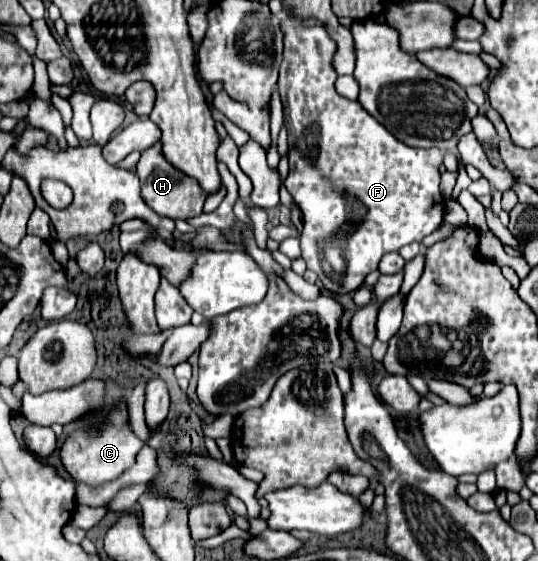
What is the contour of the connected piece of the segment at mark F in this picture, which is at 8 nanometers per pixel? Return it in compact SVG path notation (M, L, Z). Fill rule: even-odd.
M283 17L283 19L281 19L281 29L283 29L283 33L285 33L285 53L283 53L283 63L281 63L281 71L279 71L279 83L277 83L277 87L279 87L279 95L281 95L281 103L283 103L283 119L285 119L285 129L287 129L287 135L289 135L289 177L287 177L287 179L285 179L285 187L287 187L287 191L289 191L289 193L291 193L291 197L293 197L293 199L295 199L295 203L297 203L297 207L299 207L299 209L301 209L301 213L303 213L303 231L301 231L301 257L303 257L303 259L305 259L305 263L307 263L307 269L311 269L311 271L315 271L315 273L317 273L317 277L319 277L319 281L321 281L321 283L323 283L323 287L325 287L325 289L327 289L327 291L331 291L331 293L333 293L333 295L347 295L347 293L351 293L351 291L355 291L355 289L359 289L359 287L361 287L361 285L363 285L363 279L365 279L365 277L367 277L367 275L369 275L369 273L371 273L371 271L375 271L375 269L377 269L377 265L379 265L379 261L381 261L381 257L383 257L383 255L385 255L385 253L389 253L389 251L399 251L399 249L401 249L401 247L405 247L405 245L409 245L409 243L413 243L413 241L423 241L423 239L425 239L425 237L427 237L427 235L431 235L431 233L433 233L433 231L435 231L435 229L439 229L439 225L441 225L441 223L443 223L443 215L445 215L445 201L443 201L443 195L441 195L441 189L439 189L439 177L441 177L441 175L439 175L439 165L441 165L441 163L443 163L443 153L441 153L441 151L439 151L439 149L415 149L415 147L409 147L409 145L403 145L403 143L401 143L401 141L399 141L399 139L397 139L397 137L393 137L393 135L391 135L391 133L387 133L387 129L383 129L383 125L379 125L379 123L377 123L377 121L375 121L375 119L373 119L373 117L371 117L371 115L369 115L369 113L367 113L367 111L365 111L365 109L363 109L363 107L361 107L361 105L359 105L359 103L357 103L357 101L351 101L351 99L345 99L345 97L341 97L341 95L339 95L339 93L337 93L337 91L335 91L335 79L337 79L337 75L335 75L335 71L333 71L333 67L331 67L331 57L333 57L333 53L335 53L335 43L333 43L333 39L331 39L331 37L329 37L329 35L327 35L327 31L325 31L325 27L323 27L323 23L321 23L321 21L315 21L315 19L307 19L307 21L301 21L301 19L295 19L295 17ZM307 145L315 145L315 147L317 147L317 159L311 159L311 155L309 155L309 147L307 147ZM329 239L331 239L331 241L335 241L335 239L337 239L337 241L339 241L339 245L333 245L333 247L337 247L337 253L333 253L333 247L329 247L329 245L325 245L325 241L329 241Z

